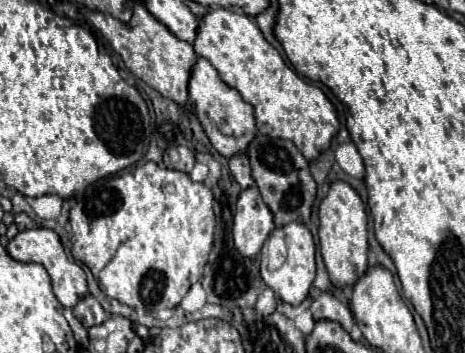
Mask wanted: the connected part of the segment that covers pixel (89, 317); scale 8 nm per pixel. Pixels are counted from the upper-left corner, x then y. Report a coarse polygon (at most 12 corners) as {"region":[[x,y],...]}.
{"region":[[90,293],[74,307],[84,327],[106,321],[104,309]]}

